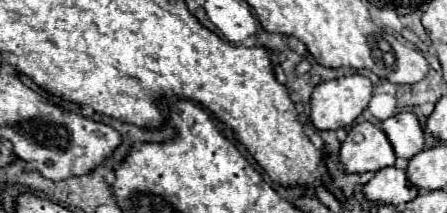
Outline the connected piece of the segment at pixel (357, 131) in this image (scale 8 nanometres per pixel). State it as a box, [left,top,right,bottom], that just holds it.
[340,122,396,172]

